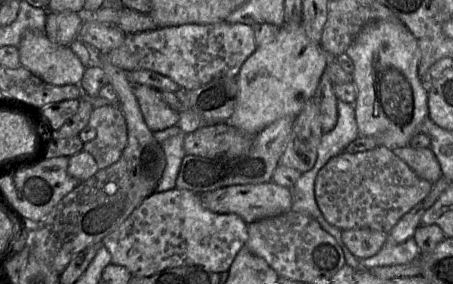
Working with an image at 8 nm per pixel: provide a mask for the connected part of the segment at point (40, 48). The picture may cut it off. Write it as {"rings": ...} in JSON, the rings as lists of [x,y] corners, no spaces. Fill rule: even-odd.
{"rings":[[[27,30],[18,45],[22,67],[41,80],[55,85],[79,85],[85,66],[69,46],[51,42],[44,32]]]}

